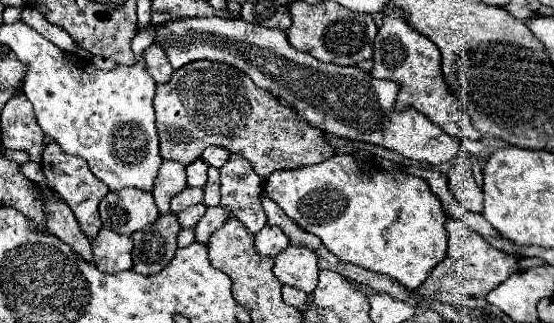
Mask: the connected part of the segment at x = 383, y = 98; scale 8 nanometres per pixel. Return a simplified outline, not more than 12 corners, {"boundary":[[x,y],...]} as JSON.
{"boundary":[[243,18],[151,26],[175,70],[227,62],[323,132],[427,162],[399,82]]}

